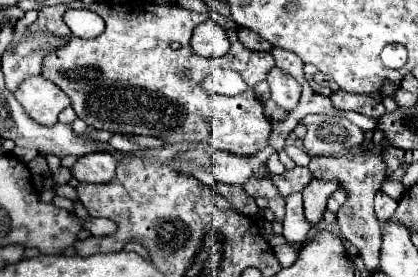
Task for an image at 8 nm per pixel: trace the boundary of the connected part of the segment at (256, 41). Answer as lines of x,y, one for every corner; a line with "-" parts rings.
238,29
238,37
242,39
242,45
252,51
270,51
272,49
272,43
264,41
258,33
254,33
250,29

